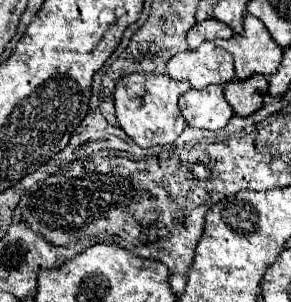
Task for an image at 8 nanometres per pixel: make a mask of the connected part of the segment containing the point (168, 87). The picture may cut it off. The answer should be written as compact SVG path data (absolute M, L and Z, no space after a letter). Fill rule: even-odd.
M129 74L117 80L115 86L115 110L119 126L141 148L171 144L185 128L185 120L177 108L177 100L191 88L189 82L177 82L167 74Z

